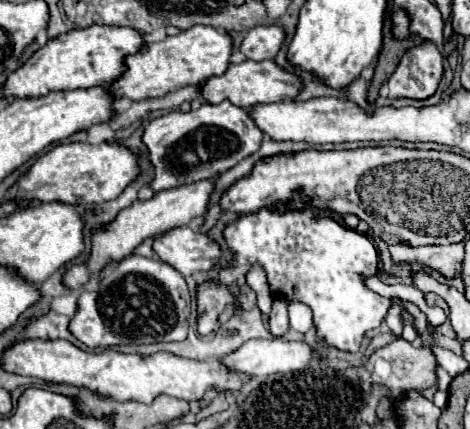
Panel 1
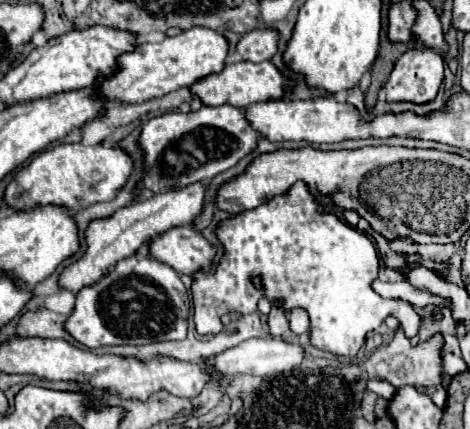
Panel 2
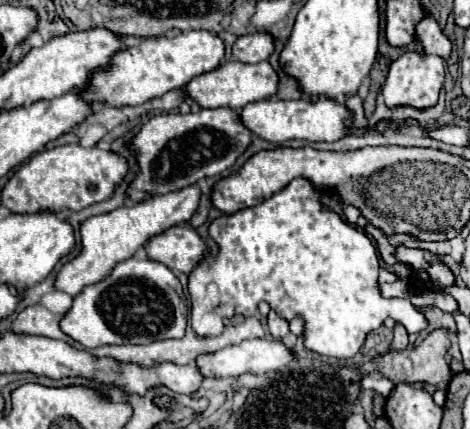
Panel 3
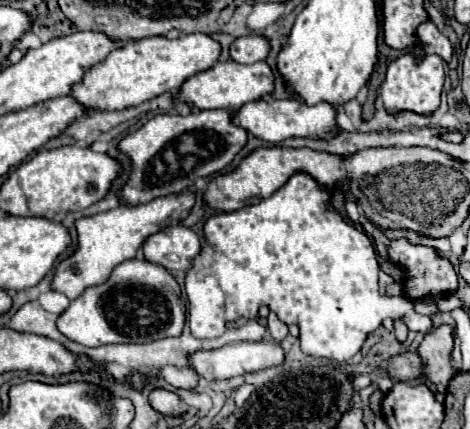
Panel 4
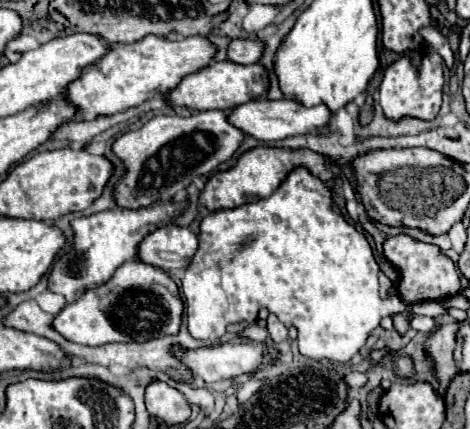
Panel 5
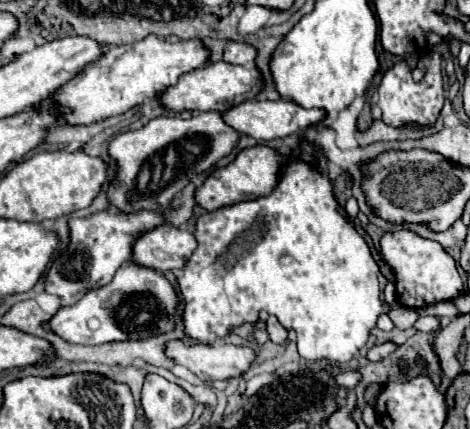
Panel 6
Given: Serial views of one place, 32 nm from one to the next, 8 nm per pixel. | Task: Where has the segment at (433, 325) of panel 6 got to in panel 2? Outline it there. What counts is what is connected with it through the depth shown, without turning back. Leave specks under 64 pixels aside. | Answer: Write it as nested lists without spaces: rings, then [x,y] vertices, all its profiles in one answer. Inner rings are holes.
[[[296,182],[286,196],[272,198],[264,206],[236,214],[234,218],[222,222],[218,228],[218,238],[224,244],[226,254],[220,260],[216,274],[200,274],[192,284],[194,324],[198,334],[218,334],[222,330],[220,316],[226,312],[254,312],[260,296],[266,296],[272,304],[278,304],[282,300],[286,312],[296,306],[304,308],[310,314],[312,344],[320,350],[334,352],[340,356],[358,354],[366,334],[370,330],[376,330],[390,314],[400,320],[402,330],[408,334],[408,338],[418,334],[420,316],[412,310],[412,306],[404,300],[386,300],[370,286],[370,282],[378,278],[378,252],[374,244],[366,238],[366,234],[342,224],[334,214],[320,214],[314,196],[302,182]],[[250,276],[262,276],[264,288],[254,288],[250,284]]]

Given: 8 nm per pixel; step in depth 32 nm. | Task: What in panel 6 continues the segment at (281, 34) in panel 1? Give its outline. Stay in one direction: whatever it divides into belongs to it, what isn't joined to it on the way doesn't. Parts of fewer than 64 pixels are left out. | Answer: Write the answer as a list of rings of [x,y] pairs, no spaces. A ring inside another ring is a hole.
[[[228,42],[224,50],[224,62],[230,64],[252,64],[258,56],[258,50],[248,42]]]

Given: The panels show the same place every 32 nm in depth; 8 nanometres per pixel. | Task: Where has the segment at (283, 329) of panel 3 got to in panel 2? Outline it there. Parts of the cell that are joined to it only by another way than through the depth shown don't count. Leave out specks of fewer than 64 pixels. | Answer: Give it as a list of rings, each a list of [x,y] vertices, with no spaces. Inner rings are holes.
[[[280,304],[272,306],[272,312],[268,314],[268,326],[272,336],[284,336],[288,332],[288,314]]]

